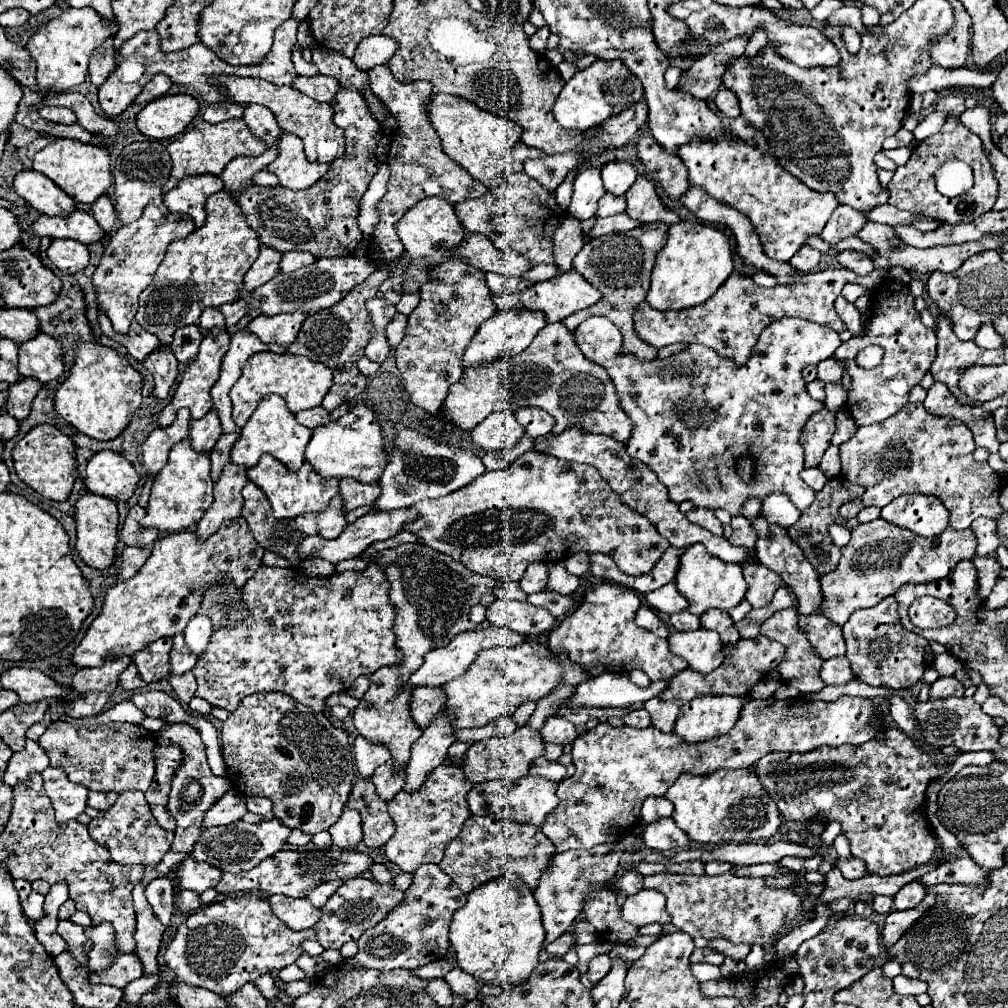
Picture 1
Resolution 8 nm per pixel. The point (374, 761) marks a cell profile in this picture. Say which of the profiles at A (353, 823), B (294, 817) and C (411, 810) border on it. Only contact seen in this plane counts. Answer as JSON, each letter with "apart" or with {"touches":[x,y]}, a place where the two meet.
{"A":"apart","B":{"touches":[353,760]},"C":"apart"}

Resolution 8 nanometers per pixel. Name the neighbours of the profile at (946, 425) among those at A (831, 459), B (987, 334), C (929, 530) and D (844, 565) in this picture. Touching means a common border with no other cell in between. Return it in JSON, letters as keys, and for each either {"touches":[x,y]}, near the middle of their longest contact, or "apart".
{"A":{"touches":[839,460]},"B":"apart","C":{"touches":[924,494]},"D":{"touches":[959,529]}}

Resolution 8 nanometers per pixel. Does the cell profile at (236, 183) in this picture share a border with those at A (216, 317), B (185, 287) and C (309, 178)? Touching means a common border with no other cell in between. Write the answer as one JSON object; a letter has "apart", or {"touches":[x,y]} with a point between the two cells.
{"A":"apart","B":{"touches":[228,191]},"C":{"touches":[276,157]}}

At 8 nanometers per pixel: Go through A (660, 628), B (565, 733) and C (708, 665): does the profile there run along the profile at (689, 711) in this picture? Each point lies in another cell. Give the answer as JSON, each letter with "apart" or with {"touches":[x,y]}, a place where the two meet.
{"A":"apart","B":"apart","C":"apart"}

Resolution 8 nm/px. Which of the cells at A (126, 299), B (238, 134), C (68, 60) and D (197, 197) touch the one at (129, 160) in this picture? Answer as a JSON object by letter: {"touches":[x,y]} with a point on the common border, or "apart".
{"A":{"touches":[144,209]},"B":{"touches":[170,169]},"C":"apart","D":{"touches":[164,203]}}

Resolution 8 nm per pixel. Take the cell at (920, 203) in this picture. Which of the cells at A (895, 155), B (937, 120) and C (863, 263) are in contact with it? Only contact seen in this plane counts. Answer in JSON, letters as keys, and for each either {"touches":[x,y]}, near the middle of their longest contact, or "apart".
{"A":{"touches":[907,159]},"B":{"touches":[942,125]},"C":"apart"}

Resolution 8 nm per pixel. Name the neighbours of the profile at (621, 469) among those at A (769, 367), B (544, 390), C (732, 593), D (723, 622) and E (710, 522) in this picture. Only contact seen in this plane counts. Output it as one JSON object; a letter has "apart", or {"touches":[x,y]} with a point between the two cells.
{"A":{"touches":[653,471]},"B":{"touches":[589,432]},"C":{"touches":[712,554]},"D":"apart","E":{"touches":[701,526]}}

